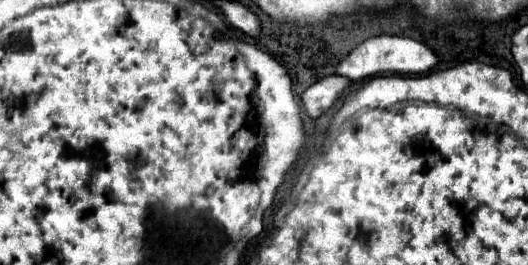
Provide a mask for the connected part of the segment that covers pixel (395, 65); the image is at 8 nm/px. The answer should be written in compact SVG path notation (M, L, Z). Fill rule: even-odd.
M378 35L370 37L352 49L336 67L336 75L344 75L350 81L360 81L366 77L374 77L380 73L402 73L402 75L418 75L430 71L438 63L438 57L420 41L410 37L396 37L396 35Z

